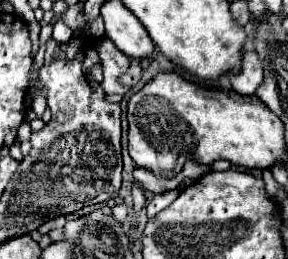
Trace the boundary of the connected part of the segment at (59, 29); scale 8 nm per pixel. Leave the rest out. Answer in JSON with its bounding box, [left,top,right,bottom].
[52,21,74,43]

